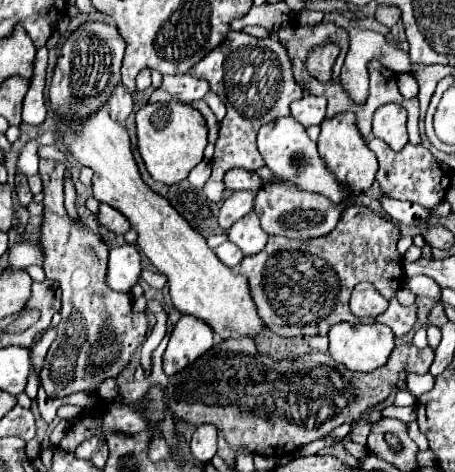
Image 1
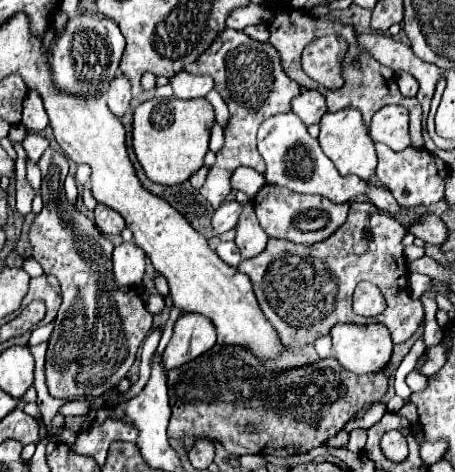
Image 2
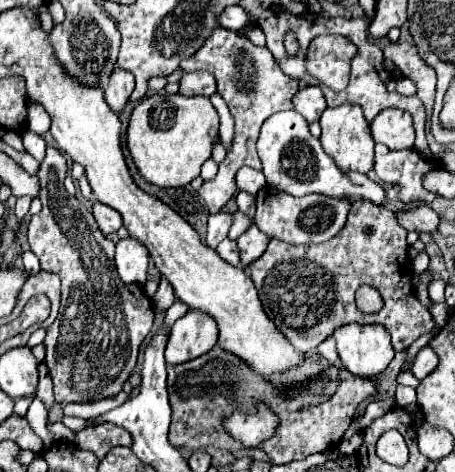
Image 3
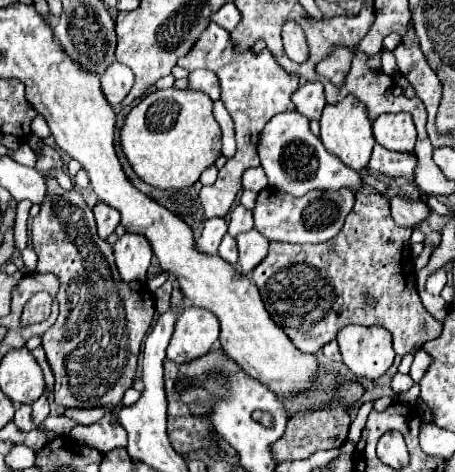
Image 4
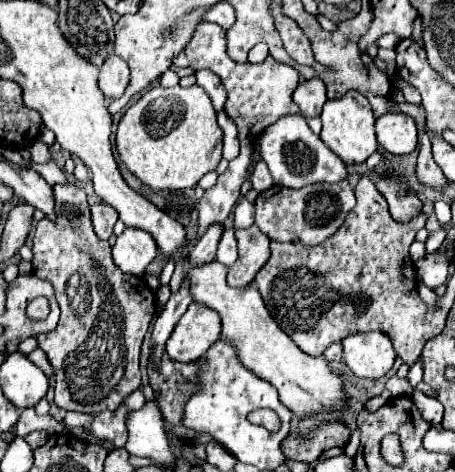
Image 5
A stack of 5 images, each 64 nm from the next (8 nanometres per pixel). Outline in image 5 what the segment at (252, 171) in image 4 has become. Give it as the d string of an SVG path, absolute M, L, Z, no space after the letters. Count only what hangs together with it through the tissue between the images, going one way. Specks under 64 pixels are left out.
M262 160L254 168L254 172L250 176L250 184L252 184L252 188L256 192L264 192L264 190L268 190L274 184L272 178L270 178L270 172L268 172L268 168L266 168L266 164Z

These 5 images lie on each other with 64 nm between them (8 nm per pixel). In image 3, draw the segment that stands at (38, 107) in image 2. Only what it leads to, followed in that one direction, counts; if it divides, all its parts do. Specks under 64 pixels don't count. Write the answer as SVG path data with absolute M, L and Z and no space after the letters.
M30 100L30 104L28 104L26 126L28 126L28 130L32 130L32 132L36 132L36 134L44 134L44 132L48 132L48 128L50 128L50 116L48 116L38 104L32 104L32 100Z

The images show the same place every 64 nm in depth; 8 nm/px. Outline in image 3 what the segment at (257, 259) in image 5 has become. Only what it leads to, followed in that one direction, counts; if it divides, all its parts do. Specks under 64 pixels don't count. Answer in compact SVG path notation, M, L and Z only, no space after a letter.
M252 222L250 228L242 236L238 236L236 242L240 248L240 260L246 266L264 254L264 248L268 246L268 236L264 236L264 232L260 232L260 228L256 228L256 224Z

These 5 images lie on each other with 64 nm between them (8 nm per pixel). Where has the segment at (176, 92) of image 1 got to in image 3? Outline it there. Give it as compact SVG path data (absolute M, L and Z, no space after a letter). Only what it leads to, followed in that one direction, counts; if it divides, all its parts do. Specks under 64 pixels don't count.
M198 70L198 72L182 72L180 76L180 94L182 96L194 96L194 94L204 94L204 96L210 96L212 92L216 92L216 82L214 82L214 76L204 72L204 70Z

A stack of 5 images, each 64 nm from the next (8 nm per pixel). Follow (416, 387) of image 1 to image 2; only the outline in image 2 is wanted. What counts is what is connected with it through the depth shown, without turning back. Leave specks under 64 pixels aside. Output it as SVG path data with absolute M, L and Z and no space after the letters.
M412 370L412 372L406 376L406 384L410 386L412 392L422 392L422 390L428 386L428 376Z

